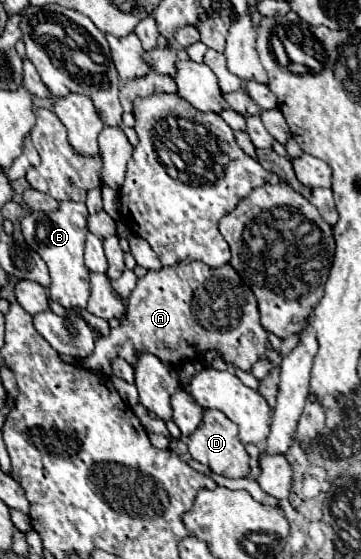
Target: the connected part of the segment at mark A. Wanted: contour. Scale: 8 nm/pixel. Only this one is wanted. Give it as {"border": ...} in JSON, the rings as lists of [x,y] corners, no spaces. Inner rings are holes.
{"border":[[[191,262],[147,272],[139,278],[135,290],[127,298],[123,322],[107,336],[99,336],[93,354],[81,362],[87,370],[107,376],[113,354],[125,358],[129,364],[137,364],[137,354],[149,352],[163,360],[163,364],[177,368],[187,356],[187,346],[191,346],[197,356],[213,350],[227,366],[249,372],[269,348],[267,336],[267,330],[259,322],[257,300],[251,288],[229,264],[207,268],[203,262]]]}

